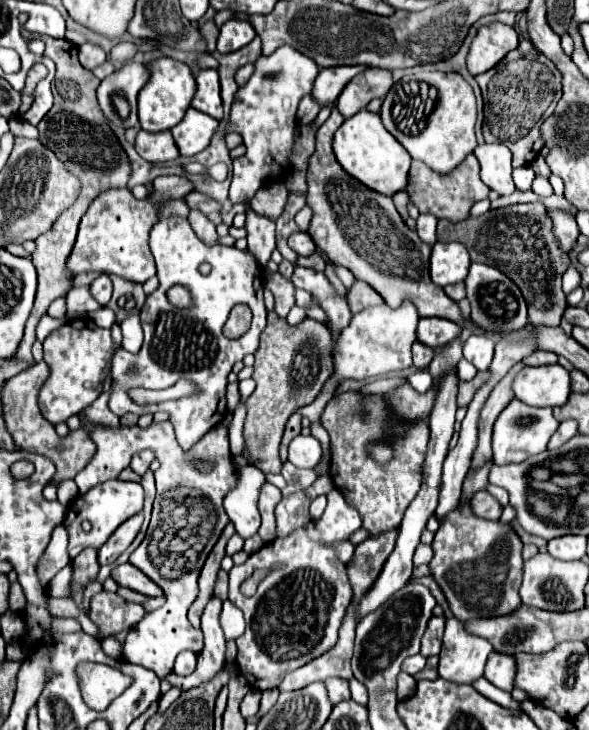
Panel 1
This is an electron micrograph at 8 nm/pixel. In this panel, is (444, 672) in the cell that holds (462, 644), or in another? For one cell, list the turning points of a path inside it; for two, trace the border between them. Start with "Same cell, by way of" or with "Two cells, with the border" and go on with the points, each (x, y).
Same cell, by way of (451, 669)

